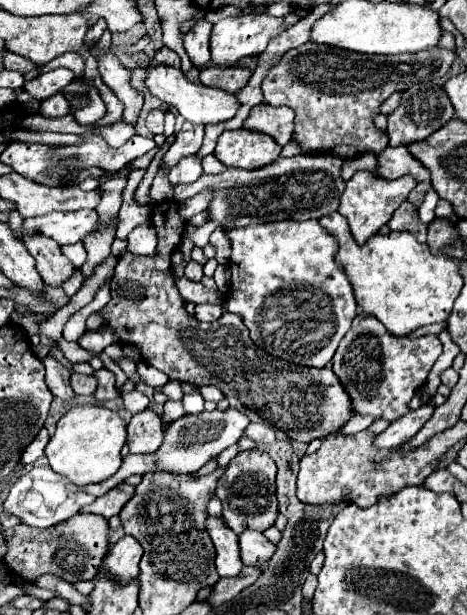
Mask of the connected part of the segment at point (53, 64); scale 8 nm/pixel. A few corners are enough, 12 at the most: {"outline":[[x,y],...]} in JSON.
{"outline":[[68,52],[38,67],[40,74],[58,67],[84,74],[83,58]]}

